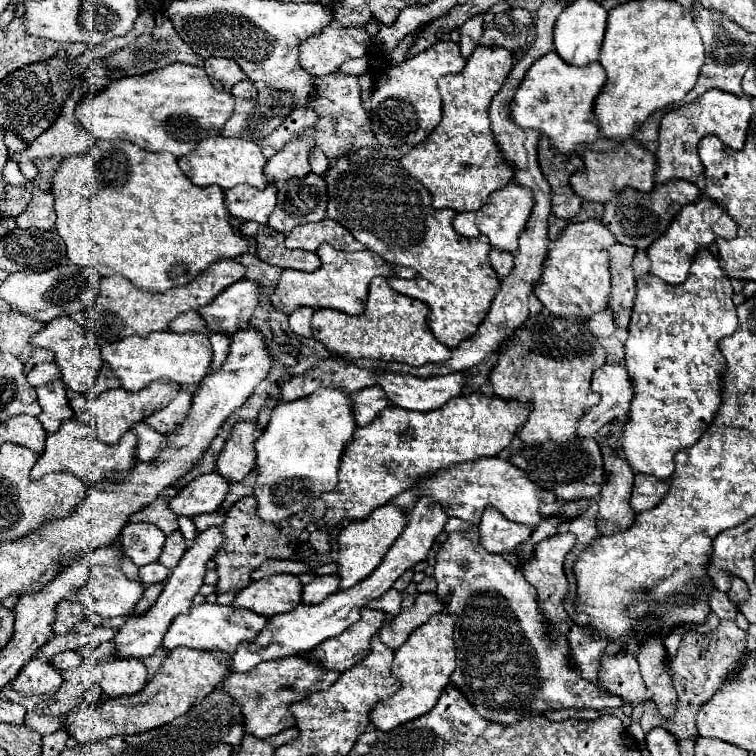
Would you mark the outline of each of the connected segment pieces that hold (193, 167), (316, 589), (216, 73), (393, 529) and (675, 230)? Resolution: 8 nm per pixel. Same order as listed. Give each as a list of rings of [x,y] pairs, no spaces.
[[[209,137],[199,141],[197,149],[193,149],[189,155],[179,159],[179,167],[187,179],[197,185],[197,187],[207,187],[207,185],[219,185],[223,191],[247,183],[255,189],[265,189],[267,183],[263,183],[263,167],[267,159],[261,155],[261,149],[245,139],[231,139],[231,137]]]
[[[325,575],[325,577],[315,577],[311,583],[303,585],[301,591],[301,601],[303,603],[321,603],[327,595],[337,591],[337,577],[335,575]]]
[[[207,59],[205,61],[205,73],[211,79],[219,81],[227,91],[235,83],[247,79],[247,77],[243,77],[243,71],[239,71],[239,67],[237,67],[237,63],[233,59]]]
[[[383,505],[375,509],[367,519],[363,521],[353,521],[345,529],[341,529],[337,547],[339,547],[339,557],[337,557],[337,577],[339,577],[339,589],[349,589],[369,577],[375,567],[383,561],[385,553],[389,547],[395,543],[395,539],[403,533],[407,525],[407,517],[403,511],[395,505]]]
[[[701,193],[697,201],[685,205],[679,211],[669,229],[647,249],[647,255],[651,259],[651,273],[671,285],[681,285],[689,275],[691,261],[699,251],[699,247],[711,245],[717,237],[733,239],[735,233],[737,233],[737,223],[727,215],[727,211],[719,203],[711,201],[705,193]]]

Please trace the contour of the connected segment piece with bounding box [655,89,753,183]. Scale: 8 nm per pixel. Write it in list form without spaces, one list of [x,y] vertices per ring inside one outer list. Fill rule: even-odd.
[[[711,89],[703,93],[701,97],[697,97],[693,103],[685,103],[665,113],[661,119],[661,127],[659,127],[659,145],[657,145],[659,167],[657,167],[657,177],[655,177],[657,183],[667,183],[671,179],[695,181],[697,175],[703,173],[703,165],[697,155],[697,143],[705,135],[715,133],[715,123],[709,117],[719,117],[719,139],[733,149],[741,149],[745,143],[751,113],[753,113],[753,107],[749,99],[725,93],[721,89]]]

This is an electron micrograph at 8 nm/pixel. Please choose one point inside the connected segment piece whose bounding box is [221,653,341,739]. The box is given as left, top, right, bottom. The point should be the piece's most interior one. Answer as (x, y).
(265, 693)

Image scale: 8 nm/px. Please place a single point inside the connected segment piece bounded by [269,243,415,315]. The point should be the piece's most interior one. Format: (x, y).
(342, 281)

